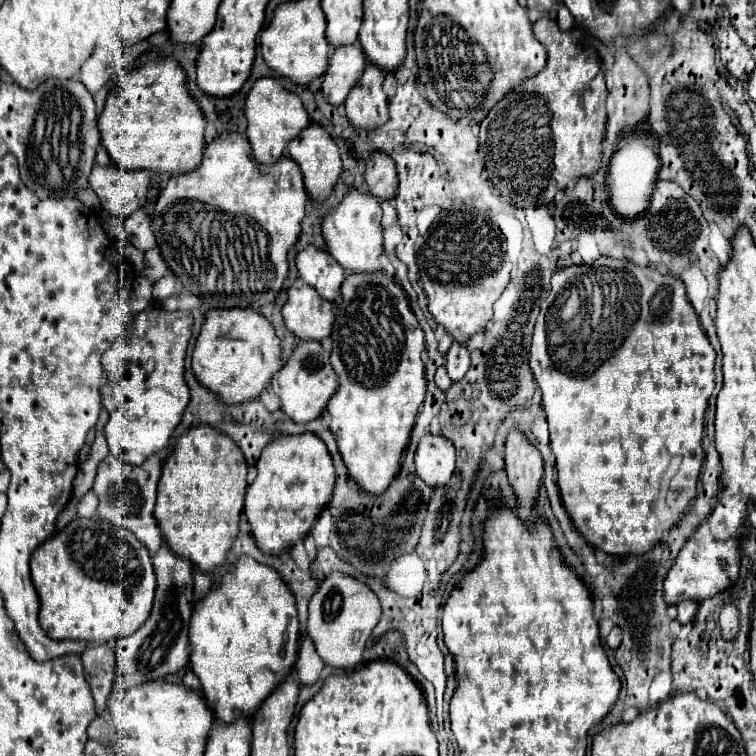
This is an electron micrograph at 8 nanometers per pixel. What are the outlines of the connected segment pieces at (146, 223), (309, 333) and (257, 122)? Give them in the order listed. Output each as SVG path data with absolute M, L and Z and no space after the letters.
M141 210L133 212L127 220L125 220L125 232L131 238L131 244L139 250L149 250L155 246L155 236L151 232L151 220L147 214L143 214Z
M297 280L291 290L287 304L283 306L283 318L287 330L301 340L317 340L331 336L333 330L333 304L323 300L309 284Z
M261 78L253 84L253 88L245 100L245 116L249 122L247 138L253 146L255 160L259 164L275 164L281 156L285 156L289 140L301 136L301 132L311 124L311 118L309 118L307 110L303 108L299 96L285 90L273 78Z

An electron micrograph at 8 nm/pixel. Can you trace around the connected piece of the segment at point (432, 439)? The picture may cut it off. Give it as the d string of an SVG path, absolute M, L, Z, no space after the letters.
M427 434L415 452L417 476L431 488L445 486L455 470L455 448L443 436Z

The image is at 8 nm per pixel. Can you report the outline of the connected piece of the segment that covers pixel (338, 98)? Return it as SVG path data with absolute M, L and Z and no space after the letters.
M359 44L335 48L329 60L327 74L323 76L325 100L333 106L341 106L349 90L353 88L353 84L359 82L365 66L367 66L367 60Z

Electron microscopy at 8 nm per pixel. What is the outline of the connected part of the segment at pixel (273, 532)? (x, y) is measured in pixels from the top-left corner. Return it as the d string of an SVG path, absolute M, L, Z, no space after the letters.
M299 434L281 436L267 444L255 468L257 478L245 496L245 516L259 550L279 556L311 532L313 520L331 502L335 486L333 460L315 434Z

